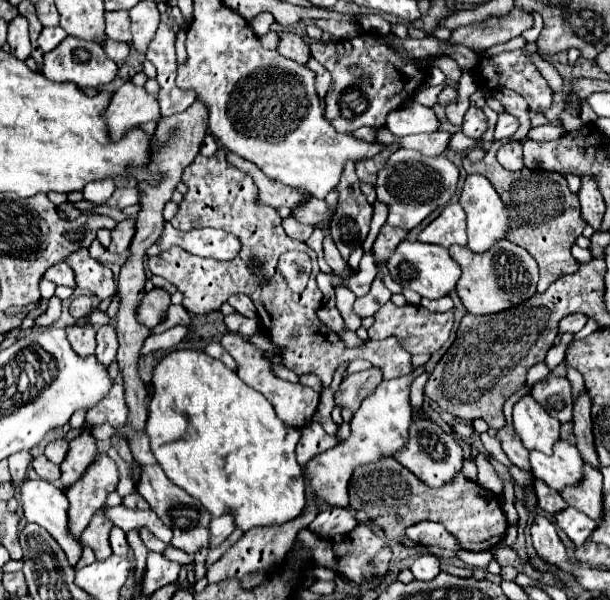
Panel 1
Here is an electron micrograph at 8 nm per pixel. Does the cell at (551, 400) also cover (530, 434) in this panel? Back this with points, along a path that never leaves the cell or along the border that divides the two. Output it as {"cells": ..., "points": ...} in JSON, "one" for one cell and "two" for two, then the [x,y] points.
{"cells":"two","points":[[531,394],[543,406],[543,409],[545,409],[545,411],[549,415],[551,415],[551,417],[558,419],[562,424]]}

